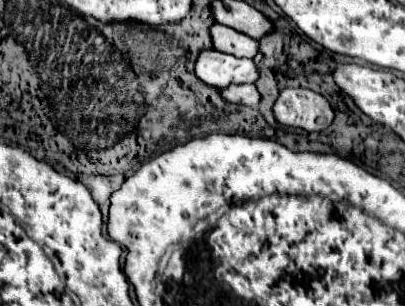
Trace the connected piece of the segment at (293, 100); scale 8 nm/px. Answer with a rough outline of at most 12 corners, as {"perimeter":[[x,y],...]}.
{"perimeter":[[281,91],[273,111],[279,123],[323,131],[335,119],[321,93]]}

